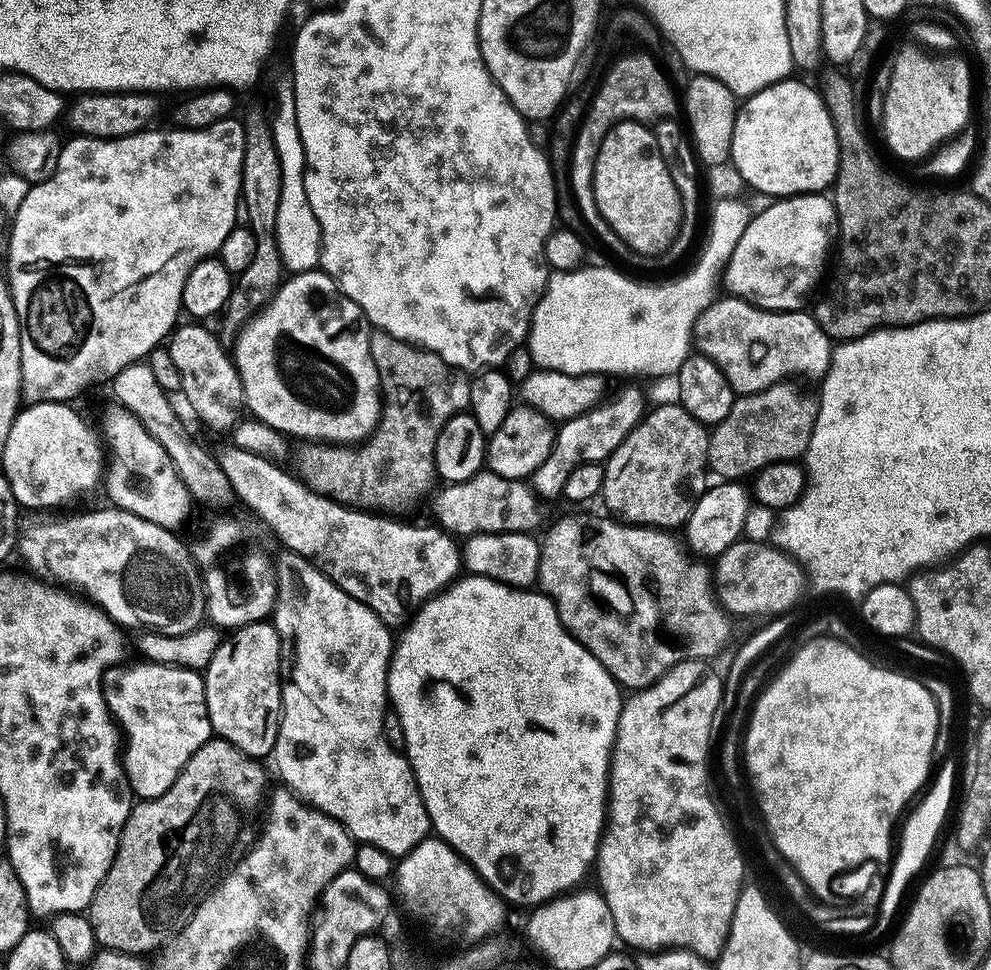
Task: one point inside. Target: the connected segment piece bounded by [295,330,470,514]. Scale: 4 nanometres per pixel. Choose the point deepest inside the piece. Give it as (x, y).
(390, 472)

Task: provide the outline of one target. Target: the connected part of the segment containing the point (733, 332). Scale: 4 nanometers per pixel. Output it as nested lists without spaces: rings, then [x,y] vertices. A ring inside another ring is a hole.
[[[729,295],[727,299],[718,298],[709,308],[702,310],[692,327],[692,343],[699,355],[713,360],[722,374],[726,374],[726,382],[730,382],[733,392],[741,396],[752,396],[772,384],[781,383],[785,377],[792,378],[795,372],[800,376],[816,378],[823,377],[827,372],[834,344],[811,311],[771,312],[765,308],[755,308],[733,295]]]

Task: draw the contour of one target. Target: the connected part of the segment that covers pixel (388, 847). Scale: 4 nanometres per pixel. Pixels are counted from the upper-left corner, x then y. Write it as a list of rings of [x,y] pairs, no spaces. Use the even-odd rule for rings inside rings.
[[[280,550],[276,556],[276,561],[271,561],[270,567],[272,575],[276,578],[276,606],[272,610],[271,623],[276,625],[276,633],[280,639],[280,725],[278,726],[278,738],[272,748],[271,759],[276,760],[276,768],[280,771],[280,776],[285,785],[291,788],[305,804],[325,812],[330,818],[334,818],[342,825],[353,840],[372,846],[378,846],[391,858],[403,858],[407,852],[414,850],[423,840],[429,839],[432,823],[426,814],[426,806],[422,802],[422,794],[416,785],[416,779],[412,773],[412,767],[408,765],[408,758],[404,752],[395,752],[386,742],[384,733],[384,713],[389,711],[388,703],[388,663],[392,660],[392,650],[394,647],[394,636],[389,625],[382,623],[378,614],[370,610],[358,598],[350,598],[346,590],[334,586],[326,574],[322,574],[314,565],[302,558],[296,552]]]

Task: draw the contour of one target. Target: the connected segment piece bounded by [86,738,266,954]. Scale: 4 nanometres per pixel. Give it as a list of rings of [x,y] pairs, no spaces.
[[[213,738],[207,740],[198,750],[194,750],[190,762],[186,762],[186,766],[182,766],[178,778],[174,778],[174,786],[170,786],[170,790],[166,790],[166,794],[162,794],[158,798],[133,803],[130,814],[126,818],[126,826],[122,826],[122,834],[118,842],[118,850],[114,854],[114,862],[110,866],[110,870],[106,870],[106,878],[102,878],[94,898],[86,909],[86,915],[94,930],[94,938],[101,949],[129,954],[145,954],[144,952],[152,951],[155,953],[163,948],[175,933],[187,926],[188,919],[192,917],[196,907],[204,901],[205,896],[212,891],[224,873],[232,867],[234,861],[241,860],[247,854],[252,846],[252,841],[258,835],[258,813],[261,811],[262,801],[266,796],[266,788],[264,792],[264,768],[260,764],[263,763],[257,757],[247,756],[242,750],[238,750],[238,746],[219,738]]]

